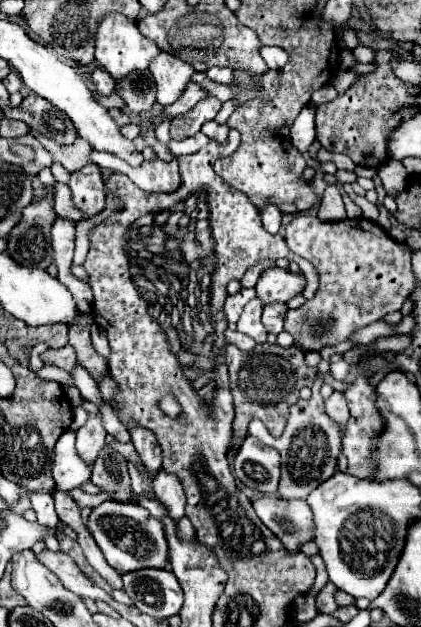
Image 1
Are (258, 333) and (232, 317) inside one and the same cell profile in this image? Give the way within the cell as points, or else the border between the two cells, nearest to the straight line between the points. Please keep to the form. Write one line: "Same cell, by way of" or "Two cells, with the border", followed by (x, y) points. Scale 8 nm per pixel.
Two cells, with the border (236, 324), (239, 321), (243, 308), (247, 305), (247, 302), (250, 302), (253, 298), (256, 297)

